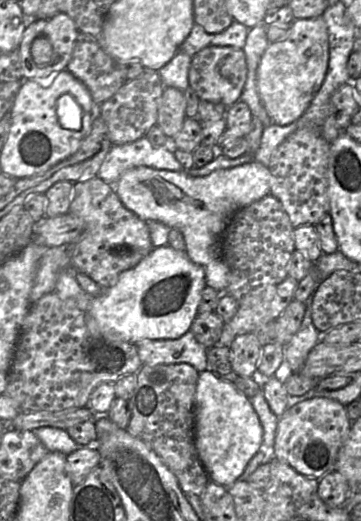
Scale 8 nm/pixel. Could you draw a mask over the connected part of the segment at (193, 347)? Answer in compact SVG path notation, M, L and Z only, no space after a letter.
M191 330L178 339L142 339L134 344L142 365L187 363L199 373L208 369L208 349L195 339Z

